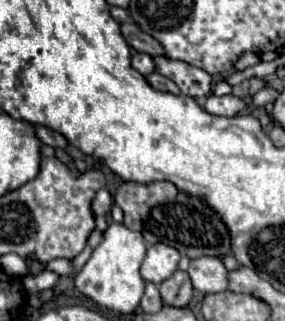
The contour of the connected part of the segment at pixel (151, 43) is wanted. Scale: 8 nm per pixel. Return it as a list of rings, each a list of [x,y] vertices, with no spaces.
[[[124,23],[124,25],[122,25],[122,35],[124,35],[126,43],[128,43],[132,49],[136,49],[136,51],[148,53],[148,55],[152,55],[152,57],[164,53],[164,47],[160,49],[160,43],[158,43],[156,39],[152,39],[148,33],[140,31],[140,27],[136,27],[134,23]]]

